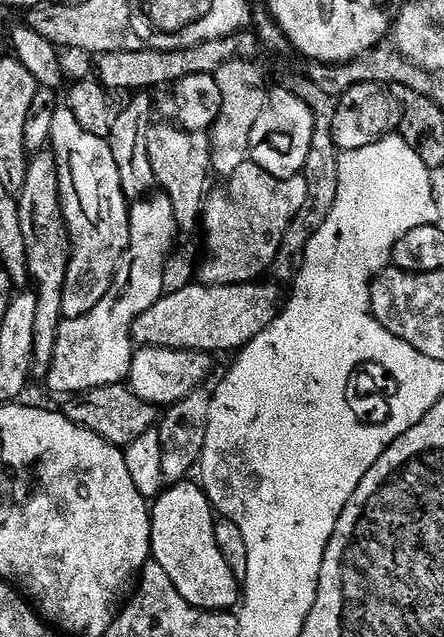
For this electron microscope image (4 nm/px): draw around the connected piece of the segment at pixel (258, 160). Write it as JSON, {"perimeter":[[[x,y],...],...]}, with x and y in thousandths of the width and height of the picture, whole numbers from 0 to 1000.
{"perimeter":[[[649,140],[610,141],[599,152],[595,171],[586,171],[586,184],[577,184],[577,196],[568,196],[563,217],[561,254],[586,259],[613,278],[646,281],[680,273],[694,253],[694,234],[703,231],[707,207],[707,179],[676,152],[667,152]]]}

